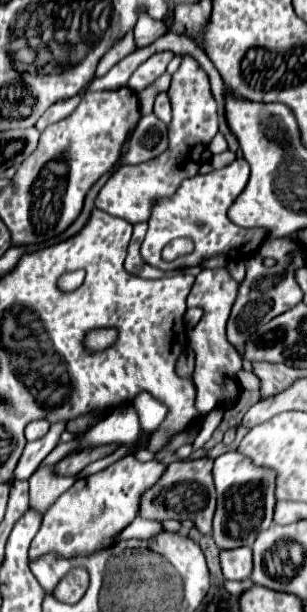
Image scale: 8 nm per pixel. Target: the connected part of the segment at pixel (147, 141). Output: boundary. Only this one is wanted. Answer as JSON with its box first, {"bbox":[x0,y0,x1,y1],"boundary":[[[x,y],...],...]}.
{"bbox":[117,114,167,166],"boundary":[[[153,114],[143,116],[135,126],[127,152],[119,158],[117,166],[141,164],[159,156],[167,148],[167,126]]]}

